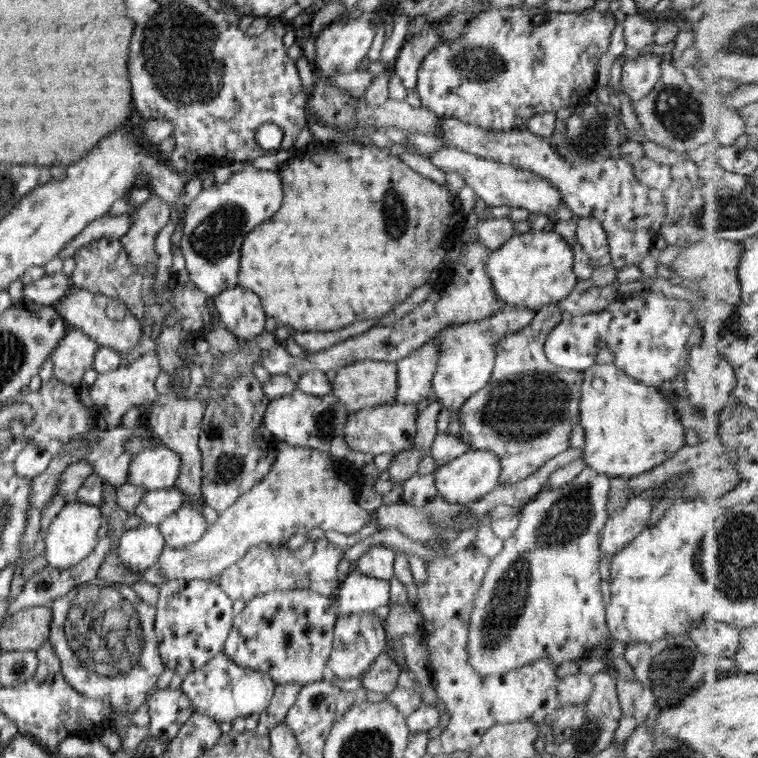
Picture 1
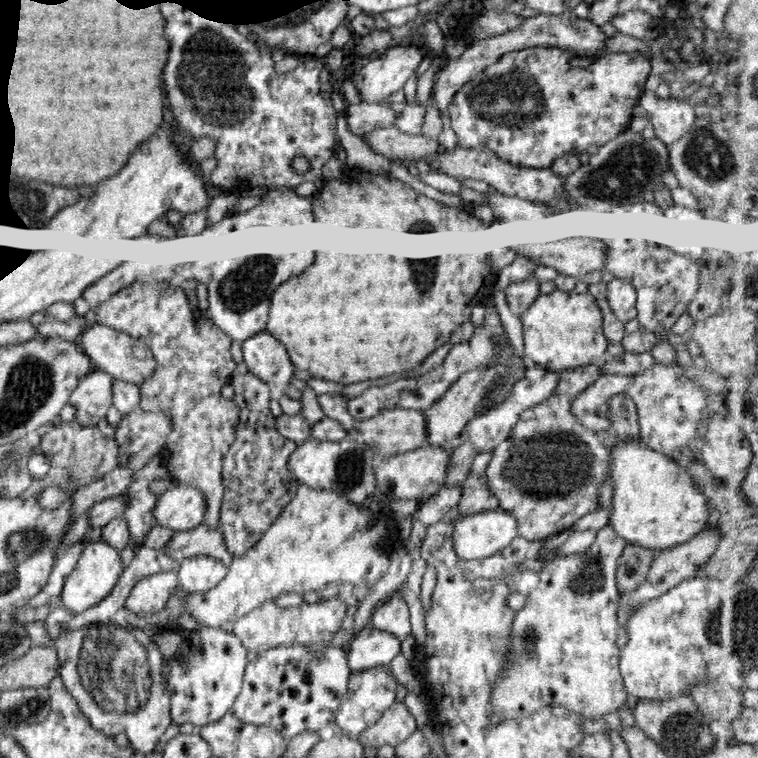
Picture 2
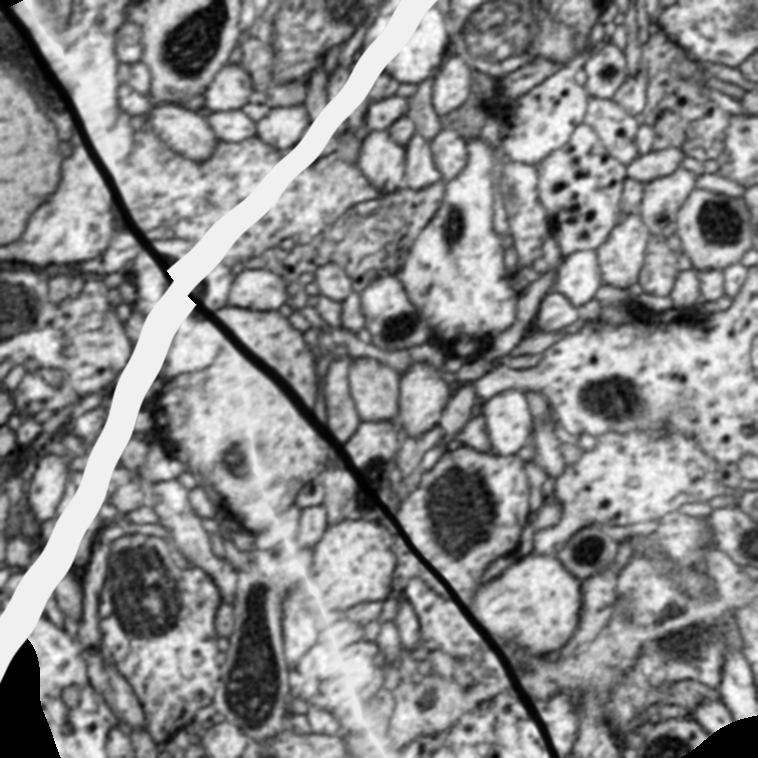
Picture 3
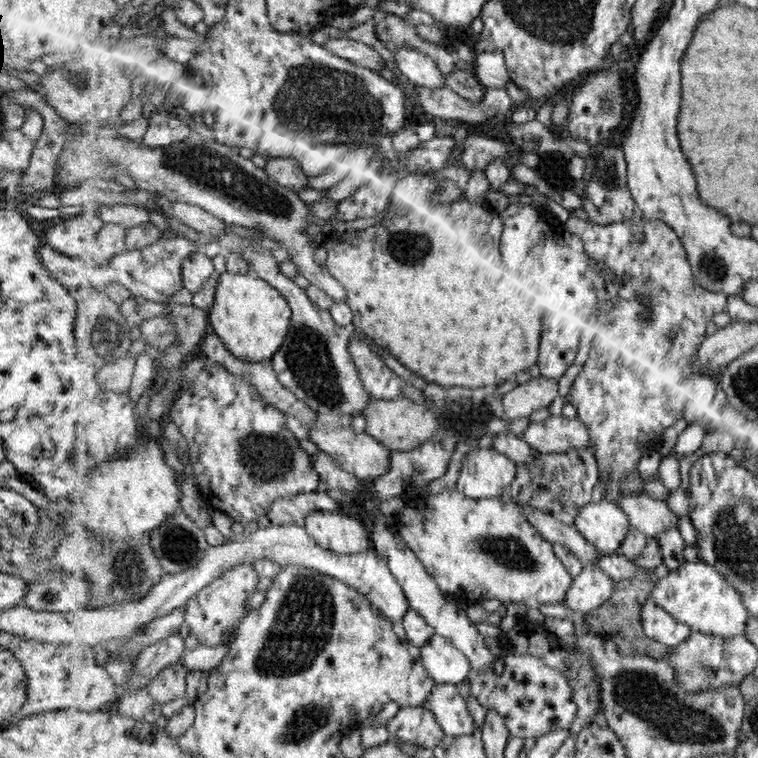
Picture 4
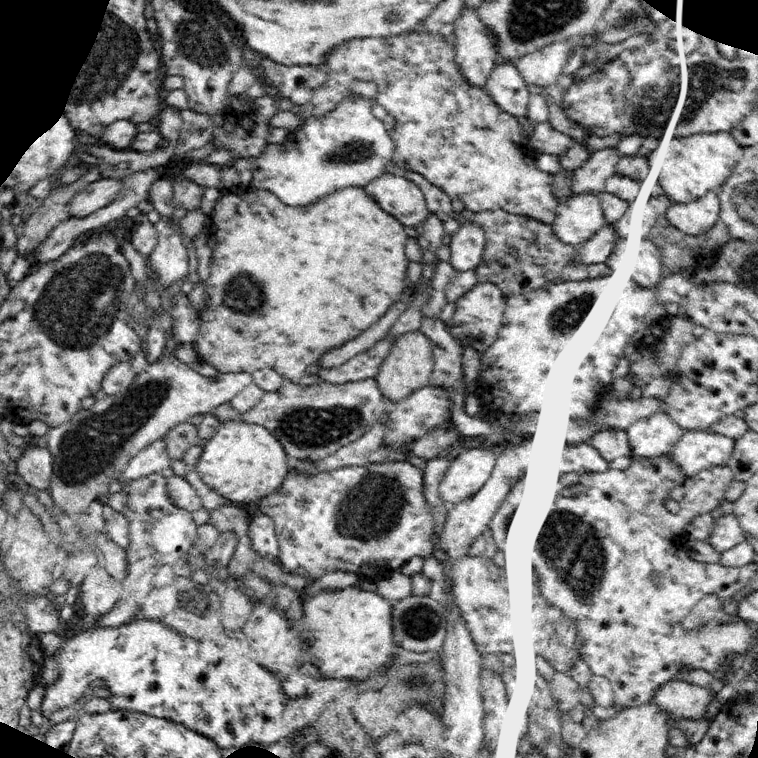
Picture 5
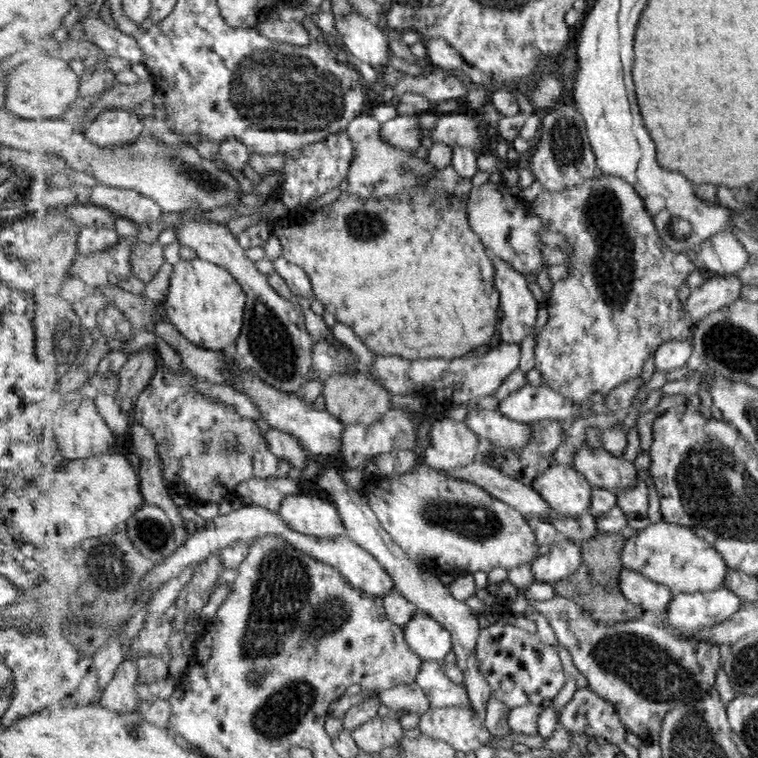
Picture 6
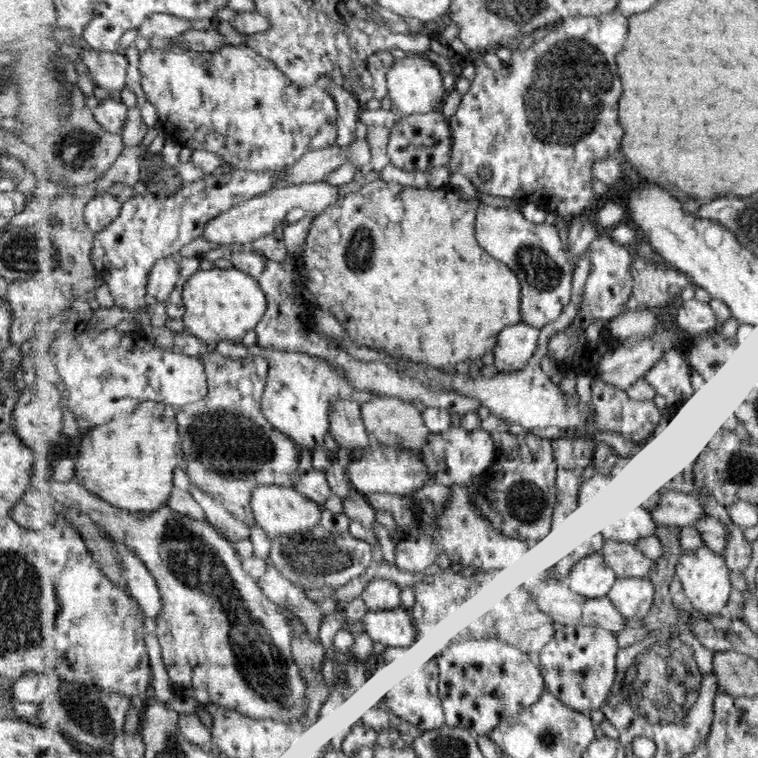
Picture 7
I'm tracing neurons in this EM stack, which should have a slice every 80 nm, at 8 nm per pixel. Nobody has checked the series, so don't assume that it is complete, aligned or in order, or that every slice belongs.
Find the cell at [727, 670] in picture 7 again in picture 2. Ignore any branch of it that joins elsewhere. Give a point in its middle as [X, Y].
[34, 670]

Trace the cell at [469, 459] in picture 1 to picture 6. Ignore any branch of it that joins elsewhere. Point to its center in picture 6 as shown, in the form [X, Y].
[319, 517]

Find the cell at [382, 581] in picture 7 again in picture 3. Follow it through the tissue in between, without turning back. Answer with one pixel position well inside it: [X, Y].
[555, 311]

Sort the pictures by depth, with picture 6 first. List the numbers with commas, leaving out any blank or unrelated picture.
6, 4, 5, 3, 2, 1, 7

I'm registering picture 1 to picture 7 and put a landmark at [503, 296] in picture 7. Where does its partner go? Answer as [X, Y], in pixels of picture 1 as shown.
[252, 259]

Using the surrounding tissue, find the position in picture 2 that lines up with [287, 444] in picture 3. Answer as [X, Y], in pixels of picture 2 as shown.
[433, 303]

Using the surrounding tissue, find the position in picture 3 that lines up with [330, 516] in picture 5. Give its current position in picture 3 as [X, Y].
[440, 545]

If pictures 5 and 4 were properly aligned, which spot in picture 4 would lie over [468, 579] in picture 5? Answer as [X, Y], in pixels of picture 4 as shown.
[237, 572]

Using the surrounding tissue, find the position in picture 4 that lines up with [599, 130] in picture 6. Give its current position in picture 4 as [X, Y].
[641, 163]

